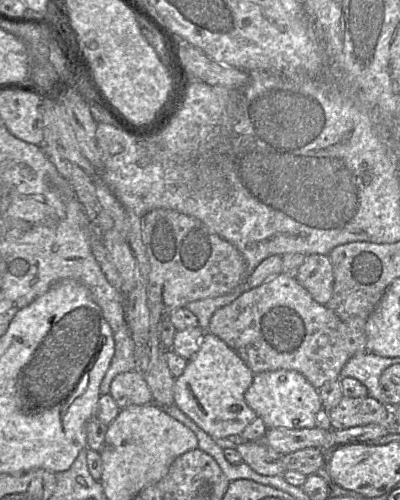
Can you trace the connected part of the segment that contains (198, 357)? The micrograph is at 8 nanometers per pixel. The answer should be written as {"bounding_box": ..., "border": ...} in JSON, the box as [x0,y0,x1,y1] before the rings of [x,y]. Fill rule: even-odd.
{"bounding_box":[174,332,258,439],"border":[[[205,332],[200,341],[200,348],[187,361],[183,373],[175,379],[174,404],[213,439],[240,438],[243,430],[258,417],[244,399],[244,394],[251,385],[253,377],[254,373],[235,351],[219,337]]]}

